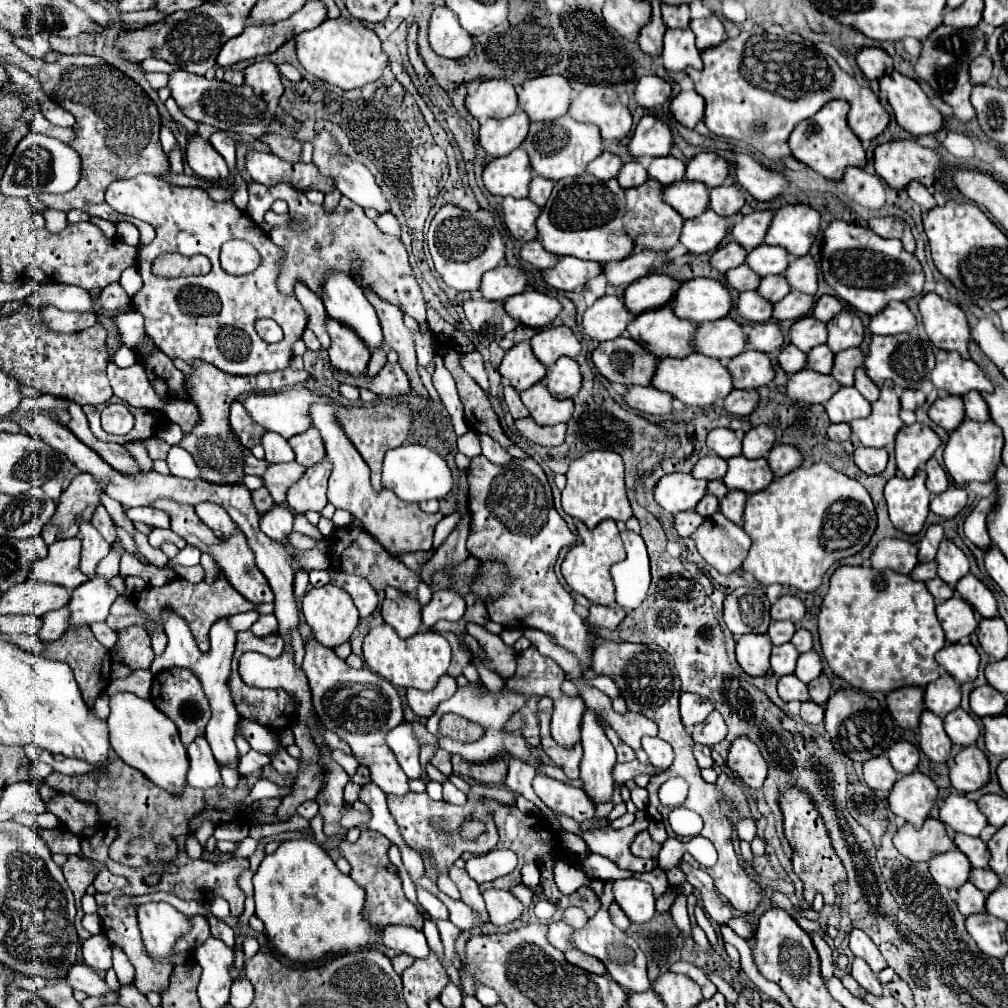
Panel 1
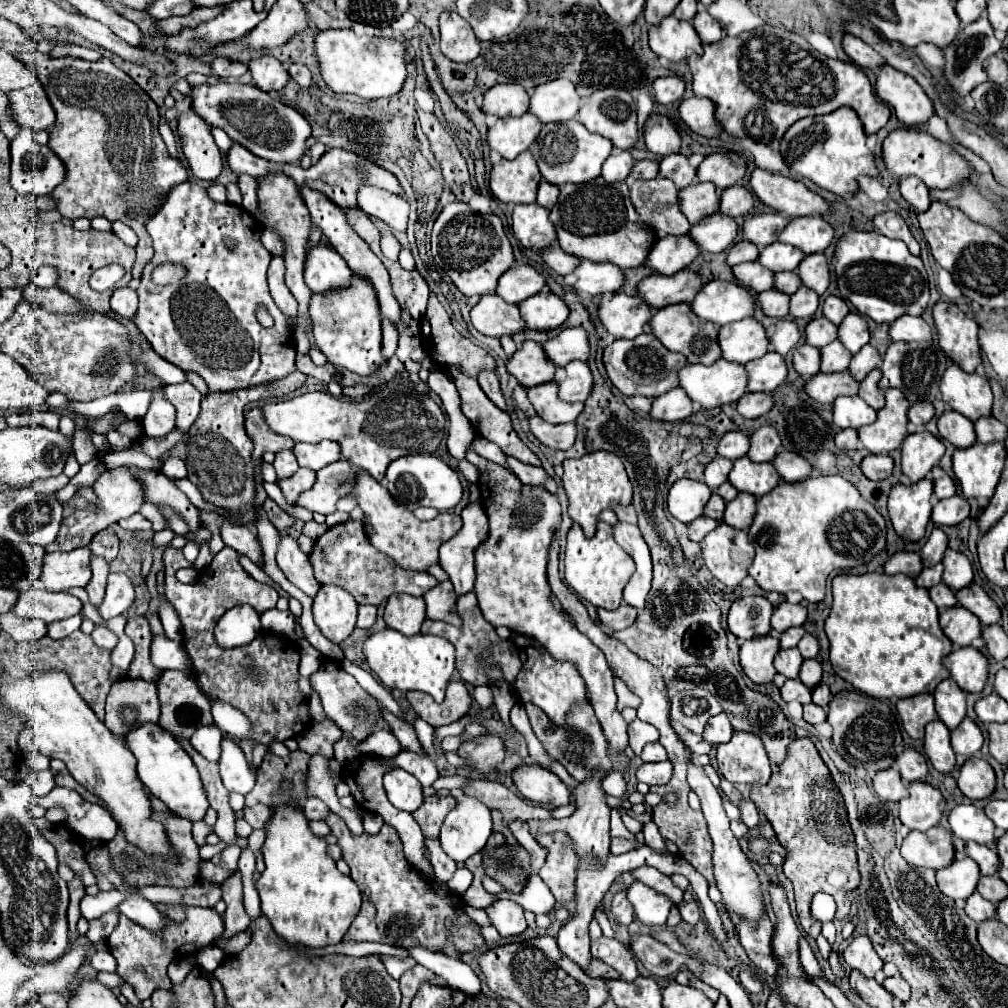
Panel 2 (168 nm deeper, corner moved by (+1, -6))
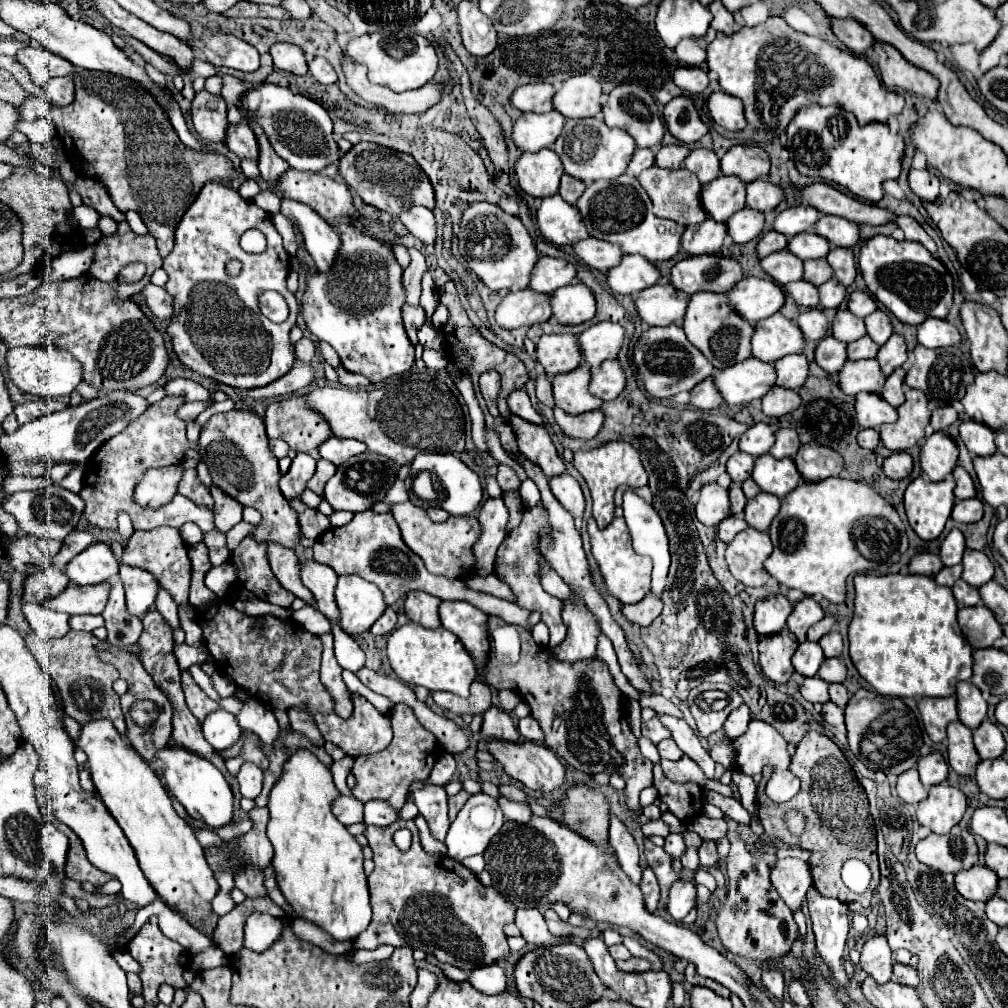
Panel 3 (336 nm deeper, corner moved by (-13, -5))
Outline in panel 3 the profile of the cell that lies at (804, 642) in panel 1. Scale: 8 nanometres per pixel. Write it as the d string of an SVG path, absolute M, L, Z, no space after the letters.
M832 630L832 632L828 632L826 636L820 638L820 646L822 646L826 658L840 656L840 652L842 652L842 636L838 634L838 630Z

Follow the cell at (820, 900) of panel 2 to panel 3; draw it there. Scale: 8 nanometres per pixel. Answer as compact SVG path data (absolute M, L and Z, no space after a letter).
M814 888L808 890L808 908L810 918L816 934L816 950L824 958L824 962L830 966L834 978L844 984L848 980L844 968L842 968L842 956L844 946L848 940L848 904L836 900L836 898L824 898Z

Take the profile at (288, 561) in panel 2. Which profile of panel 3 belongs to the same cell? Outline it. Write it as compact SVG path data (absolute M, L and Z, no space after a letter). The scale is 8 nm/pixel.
M300 560L300 578L304 586L310 588L314 594L314 600L318 604L318 610L332 620L338 620L338 606L334 602L334 588L336 588L336 572L320 564L316 560Z

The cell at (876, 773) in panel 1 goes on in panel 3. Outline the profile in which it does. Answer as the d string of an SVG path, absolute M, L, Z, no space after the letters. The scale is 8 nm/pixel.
M912 768L912 770L908 770L908 772L904 772L904 774L898 776L896 792L898 792L898 796L906 804L914 804L914 806L928 796L928 790L924 788L924 784L920 784L916 768Z

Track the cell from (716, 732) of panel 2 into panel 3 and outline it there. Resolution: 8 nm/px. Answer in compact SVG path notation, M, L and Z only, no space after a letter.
M742 704L742 706L736 708L736 710L732 710L730 716L728 716L726 722L724 722L724 732L726 732L726 736L728 736L730 740L740 738L740 734L746 732L746 726L748 726L750 720L752 720L752 716L750 716L750 710L748 710L746 704Z

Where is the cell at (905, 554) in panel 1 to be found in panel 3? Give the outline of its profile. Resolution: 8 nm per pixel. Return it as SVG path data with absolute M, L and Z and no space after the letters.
M920 552L916 554L910 564L908 564L908 570L910 574L922 574L922 576L936 576L936 572L940 572L944 564L940 562L940 556L938 554L932 554L932 552Z

